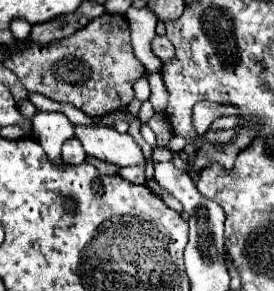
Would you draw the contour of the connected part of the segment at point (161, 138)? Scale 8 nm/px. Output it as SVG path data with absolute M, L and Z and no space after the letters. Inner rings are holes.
M155 113L155 115L147 122L147 124L151 126L155 135L158 136L158 143L156 143L156 146L163 148L163 146L167 144L171 138L171 126L169 124L168 116L166 119L165 113Z

